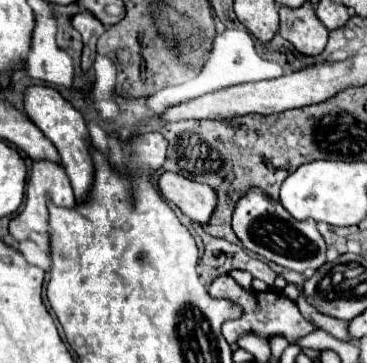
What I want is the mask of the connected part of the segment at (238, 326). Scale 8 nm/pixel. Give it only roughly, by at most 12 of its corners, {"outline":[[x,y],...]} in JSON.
{"outline":[[230,275],[210,295],[242,307],[226,321],[228,343],[244,333],[284,335],[290,343],[316,327],[288,297],[244,291]]}

